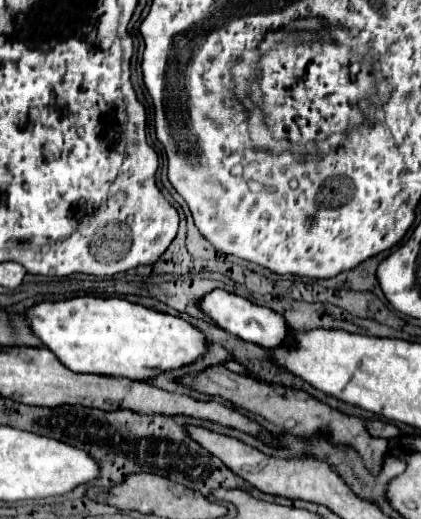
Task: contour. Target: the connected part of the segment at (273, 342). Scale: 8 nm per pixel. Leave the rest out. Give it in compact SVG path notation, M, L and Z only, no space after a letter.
M213 290L211 294L207 294L203 300L201 300L201 310L219 326L223 328L225 332L229 334L235 334L239 336L241 340L245 342L253 342L261 348L267 348L267 350L273 350L273 348L279 348L279 346L285 346L289 342L289 326L285 322L285 318L277 312L273 312L271 308L267 306L259 306L259 304L253 304L241 296L235 296L235 294L229 294L225 290Z

